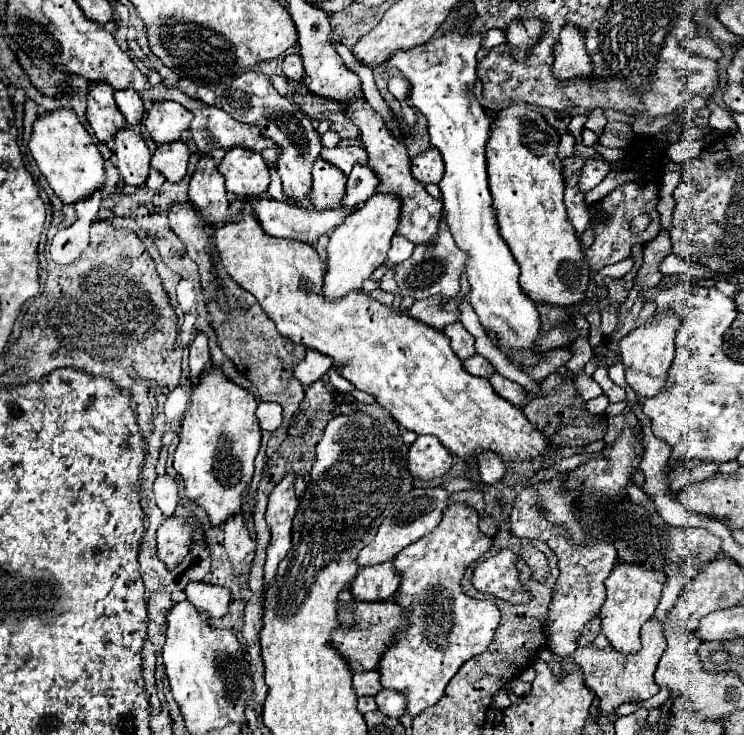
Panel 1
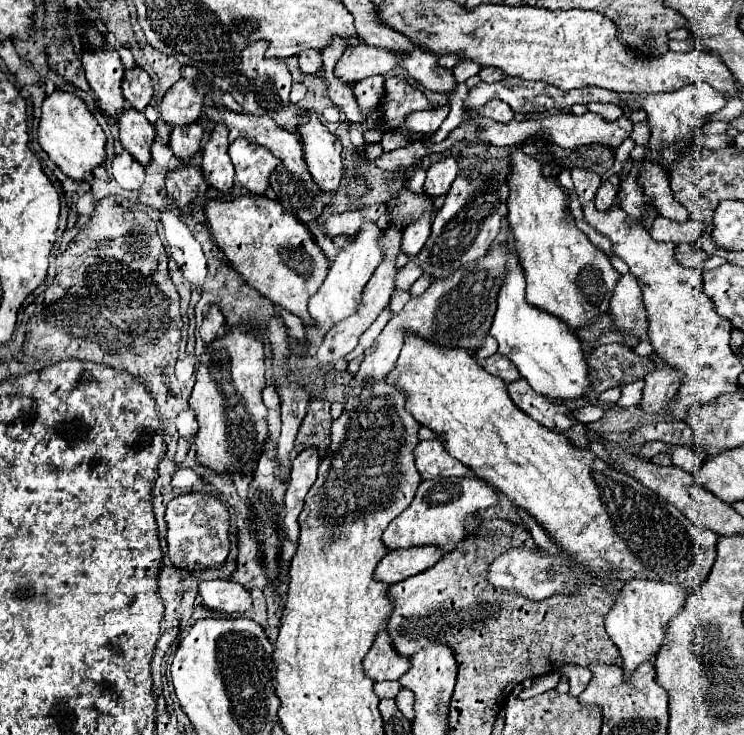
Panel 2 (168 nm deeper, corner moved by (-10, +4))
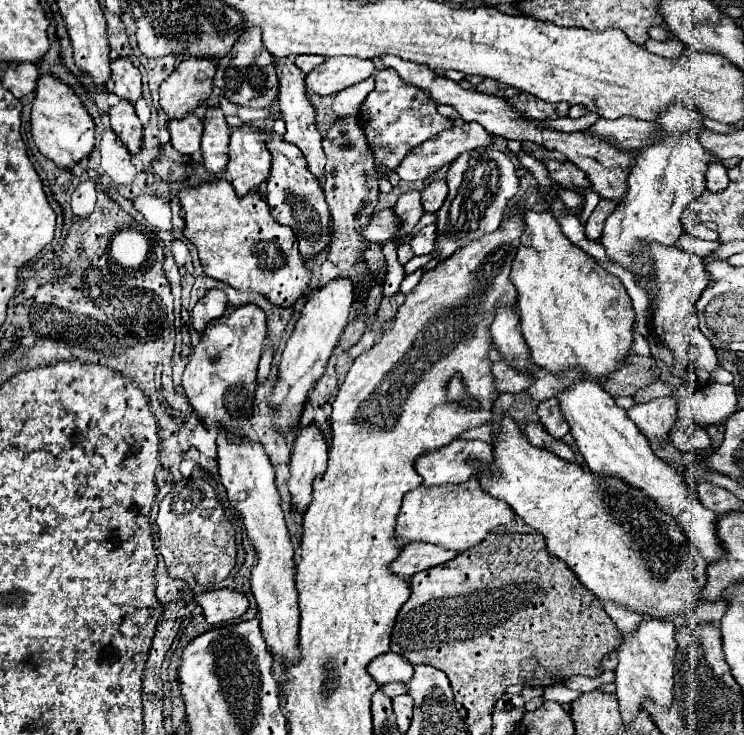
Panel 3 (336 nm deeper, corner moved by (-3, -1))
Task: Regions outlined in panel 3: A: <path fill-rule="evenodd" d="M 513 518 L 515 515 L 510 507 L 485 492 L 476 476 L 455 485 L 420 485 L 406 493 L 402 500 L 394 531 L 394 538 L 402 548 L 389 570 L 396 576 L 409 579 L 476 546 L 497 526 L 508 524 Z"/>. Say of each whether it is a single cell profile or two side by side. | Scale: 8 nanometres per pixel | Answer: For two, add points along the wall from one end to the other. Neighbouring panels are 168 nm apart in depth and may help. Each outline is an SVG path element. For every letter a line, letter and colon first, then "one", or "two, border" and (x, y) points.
A: two, border (402, 547), (411, 541), (427, 541), (446, 549), (455, 549), (459, 552)

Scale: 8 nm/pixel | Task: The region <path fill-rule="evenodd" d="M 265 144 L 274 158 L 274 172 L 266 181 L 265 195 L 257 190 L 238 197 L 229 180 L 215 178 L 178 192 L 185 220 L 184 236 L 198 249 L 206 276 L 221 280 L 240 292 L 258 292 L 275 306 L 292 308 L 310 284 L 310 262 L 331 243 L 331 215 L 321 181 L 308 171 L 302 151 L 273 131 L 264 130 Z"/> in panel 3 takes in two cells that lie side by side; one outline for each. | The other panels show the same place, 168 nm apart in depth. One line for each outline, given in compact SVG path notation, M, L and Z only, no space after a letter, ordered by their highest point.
M264 130L265 144L274 158L274 172L266 181L265 199L272 216L280 225L288 225L296 235L299 252L304 261L323 252L331 243L331 215L326 203L321 181L308 171L308 165L302 151L297 146L289 144L273 131Z
M215 178L178 192L185 220L184 236L198 249L206 276L240 292L258 292L275 306L292 308L310 284L310 262L299 252L296 235L280 225L257 190L238 197L229 180Z

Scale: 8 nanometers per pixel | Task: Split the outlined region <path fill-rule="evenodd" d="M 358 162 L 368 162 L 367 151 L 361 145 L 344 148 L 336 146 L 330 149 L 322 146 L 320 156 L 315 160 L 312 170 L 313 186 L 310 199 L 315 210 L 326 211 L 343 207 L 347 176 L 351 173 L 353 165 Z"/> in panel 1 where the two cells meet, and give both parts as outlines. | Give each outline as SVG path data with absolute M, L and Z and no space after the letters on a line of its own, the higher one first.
M361 145L344 148L336 146L330 149L322 146L320 157L334 168L339 168L346 176L349 176L355 163L368 162L367 151Z
M315 160L312 170L311 203L315 210L326 211L343 207L347 176L339 168L322 160Z

